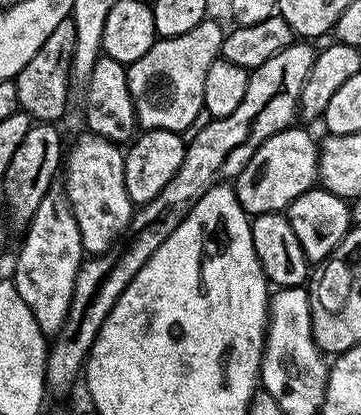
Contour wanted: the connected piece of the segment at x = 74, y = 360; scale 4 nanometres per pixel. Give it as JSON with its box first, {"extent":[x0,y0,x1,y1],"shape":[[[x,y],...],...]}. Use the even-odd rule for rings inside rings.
{"extent":[46,43,316,397],"shape":[[[313,43],[289,44],[284,50],[280,50],[280,54],[272,54],[268,62],[253,69],[248,91],[244,93],[240,106],[236,106],[236,110],[232,110],[232,114],[224,118],[211,119],[206,122],[210,124],[206,125],[203,123],[193,133],[195,136],[189,137],[180,170],[172,174],[172,182],[168,182],[168,186],[164,186],[164,190],[160,190],[160,194],[156,194],[152,202],[141,205],[135,211],[130,220],[132,231],[125,237],[121,247],[113,254],[94,254],[83,259],[76,274],[76,286],[72,290],[72,302],[68,306],[64,324],[48,344],[46,391],[51,397],[64,395],[77,378],[79,381],[84,372],[86,355],[92,350],[100,334],[100,326],[104,326],[104,318],[108,318],[112,306],[116,306],[128,282],[132,282],[132,278],[140,274],[144,262],[148,262],[148,258],[152,258],[152,254],[160,250],[168,234],[172,234],[172,230],[176,230],[176,226],[184,222],[192,206],[196,206],[196,202],[200,202],[200,198],[204,198],[208,190],[238,177],[244,166],[248,166],[248,158],[252,158],[252,154],[256,154],[256,150],[260,150],[260,146],[268,142],[272,134],[280,134],[280,130],[295,123],[299,115],[300,90],[304,90],[304,82],[312,70],[316,55],[316,48],[310,44]]]}

